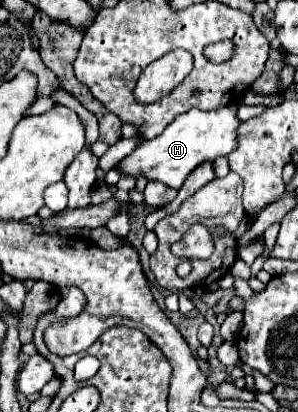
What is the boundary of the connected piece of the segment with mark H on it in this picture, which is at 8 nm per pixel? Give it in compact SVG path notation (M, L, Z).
M230 103L218 111L200 111L190 109L188 113L176 117L162 135L154 139L144 139L128 157L118 163L120 175L146 177L146 181L160 181L172 189L180 189L182 181L202 163L214 161L220 155L228 155L234 151L234 143L238 145L236 129L240 121L236 117L236 103Z

